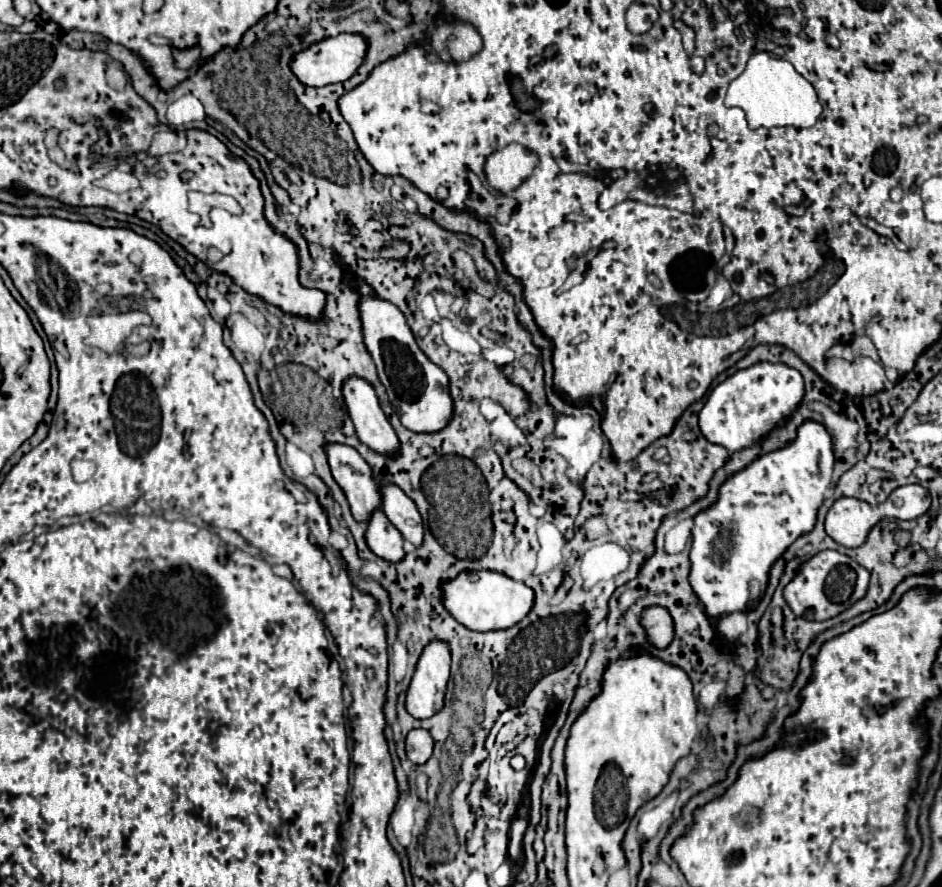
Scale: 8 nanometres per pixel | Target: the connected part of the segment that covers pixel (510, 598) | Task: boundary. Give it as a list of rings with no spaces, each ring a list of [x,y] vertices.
[[[493,570],[479,572],[461,572],[455,578],[441,582],[441,602],[447,612],[465,628],[487,632],[487,630],[505,630],[517,624],[533,606],[533,590],[523,582],[515,582],[509,576]]]

